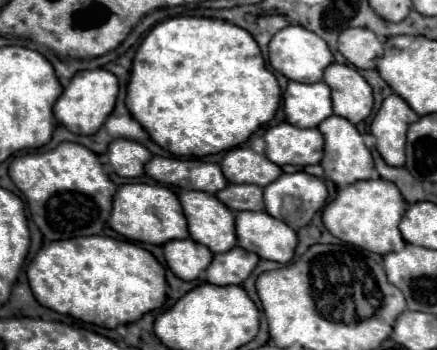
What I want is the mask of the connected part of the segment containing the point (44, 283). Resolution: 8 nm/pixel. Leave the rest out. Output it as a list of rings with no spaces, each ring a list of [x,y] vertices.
[[[82,236],[50,242],[46,248],[38,250],[28,264],[26,274],[28,284],[42,306],[106,328],[136,322],[146,312],[160,308],[166,298],[164,268],[158,260],[134,242],[108,236]]]

